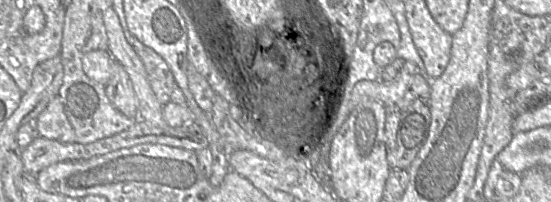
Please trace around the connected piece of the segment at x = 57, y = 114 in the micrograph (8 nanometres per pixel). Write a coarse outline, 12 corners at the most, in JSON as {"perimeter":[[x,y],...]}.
{"perimeter":[[58,97],[34,120],[36,137],[75,142]]}

